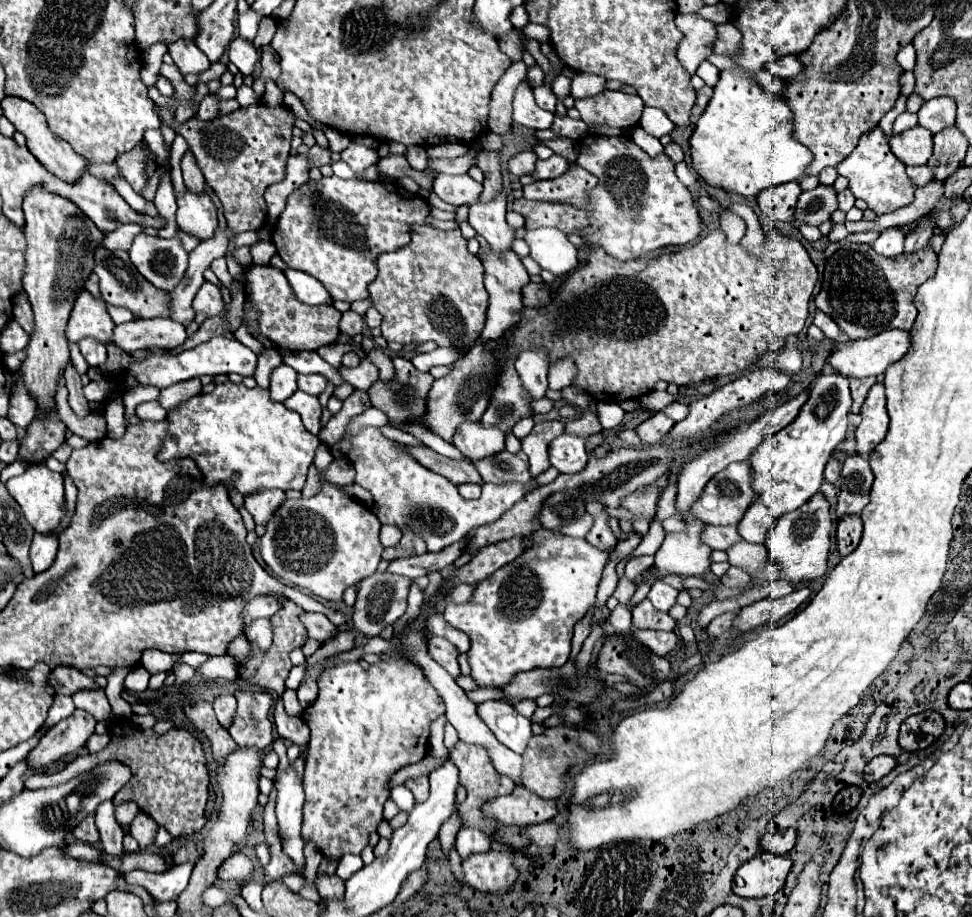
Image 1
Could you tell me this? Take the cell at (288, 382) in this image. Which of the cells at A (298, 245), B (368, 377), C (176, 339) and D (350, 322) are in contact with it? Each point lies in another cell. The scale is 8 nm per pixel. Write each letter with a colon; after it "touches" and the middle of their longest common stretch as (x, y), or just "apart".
A: apart
B: apart
C: apart
D: apart

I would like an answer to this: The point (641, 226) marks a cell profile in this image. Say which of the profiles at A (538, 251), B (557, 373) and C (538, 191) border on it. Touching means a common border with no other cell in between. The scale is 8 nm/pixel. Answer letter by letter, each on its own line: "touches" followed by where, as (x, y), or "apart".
A: touches (550, 226)
B: apart
C: touches (568, 202)

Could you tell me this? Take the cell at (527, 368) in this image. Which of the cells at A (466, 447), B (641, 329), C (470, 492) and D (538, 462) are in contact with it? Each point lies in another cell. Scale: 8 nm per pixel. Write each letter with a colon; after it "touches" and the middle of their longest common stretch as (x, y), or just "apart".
A: apart
B: touches (537, 349)
C: apart
D: apart

